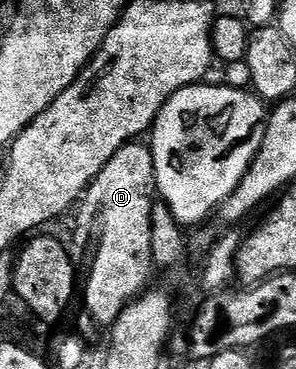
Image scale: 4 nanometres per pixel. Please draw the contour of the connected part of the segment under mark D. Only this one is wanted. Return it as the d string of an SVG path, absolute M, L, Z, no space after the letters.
M143 142L126 144L105 162L78 209L79 233L75 240L84 243L79 260L87 267L87 277L81 280L81 300L87 303L88 314L106 326L115 325L124 308L148 287L147 279L153 273L151 206L157 196L155 167L150 147L139 143Z

